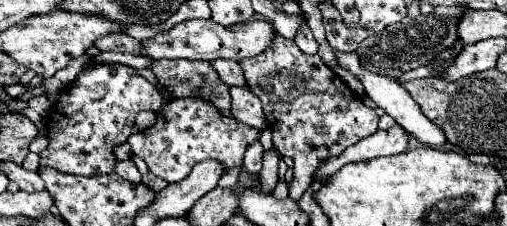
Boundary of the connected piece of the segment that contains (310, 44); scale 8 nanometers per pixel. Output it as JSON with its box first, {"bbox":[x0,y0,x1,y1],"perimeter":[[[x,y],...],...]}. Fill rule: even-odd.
{"bbox":[294,26,318,54],"perimeter":[[[308,26],[302,28],[302,32],[294,40],[296,40],[296,44],[298,44],[298,48],[302,52],[306,52],[306,54],[316,54],[318,52],[318,42],[314,40],[314,36],[312,36],[312,32],[310,32]]]}

